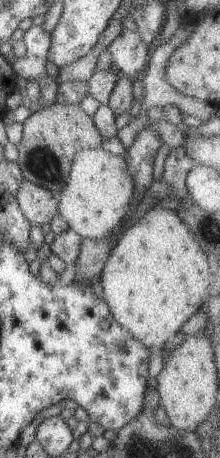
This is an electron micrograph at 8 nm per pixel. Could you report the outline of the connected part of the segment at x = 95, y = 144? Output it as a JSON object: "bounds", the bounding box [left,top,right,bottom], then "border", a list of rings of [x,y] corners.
{"bounds":[16,102,103,198],"border":[[[56,102],[48,104],[44,109],[32,113],[22,124],[22,140],[16,145],[18,150],[18,161],[16,162],[23,181],[27,181],[41,188],[46,188],[54,198],[62,193],[66,187],[67,177],[71,168],[71,163],[76,152],[83,149],[98,149],[103,143],[97,129],[94,127],[91,116],[88,116],[78,104],[57,104]]]}

